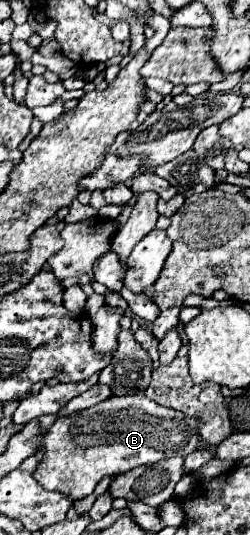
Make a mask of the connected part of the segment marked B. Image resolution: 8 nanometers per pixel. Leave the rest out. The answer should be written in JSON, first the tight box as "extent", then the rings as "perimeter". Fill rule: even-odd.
{"extent":[35,393,189,501],"perimeter":[[[145,393],[113,395],[91,409],[59,417],[43,433],[37,449],[43,451],[43,457],[35,469],[35,479],[49,489],[49,473],[53,473],[53,479],[61,483],[55,491],[71,501],[91,495],[95,485],[107,475],[127,473],[133,467],[175,455],[189,455],[185,451],[185,415],[157,405]]]}

